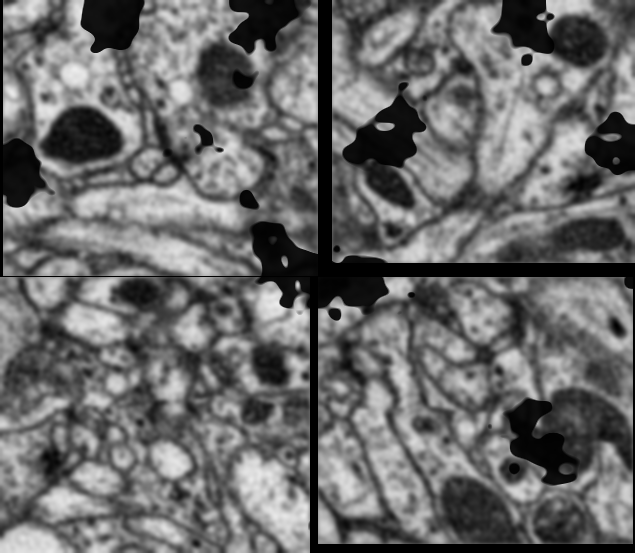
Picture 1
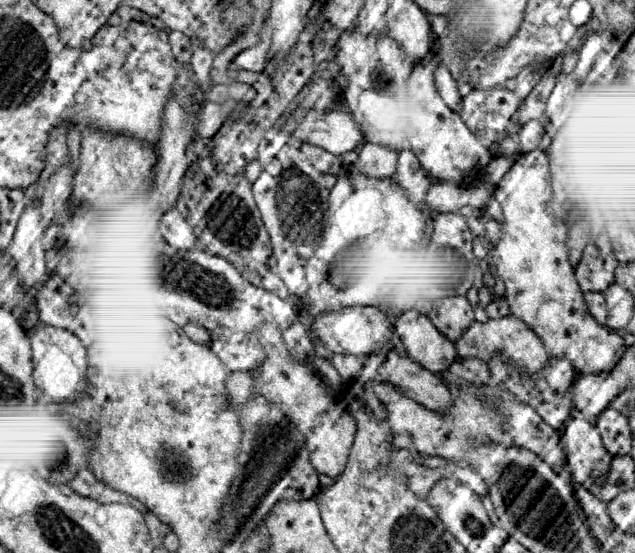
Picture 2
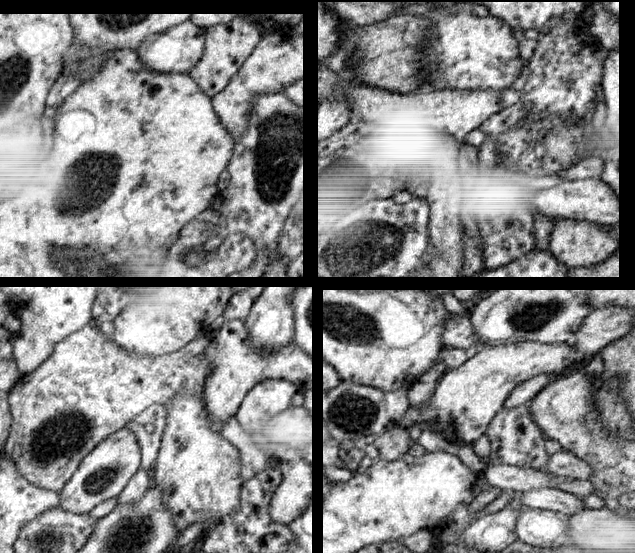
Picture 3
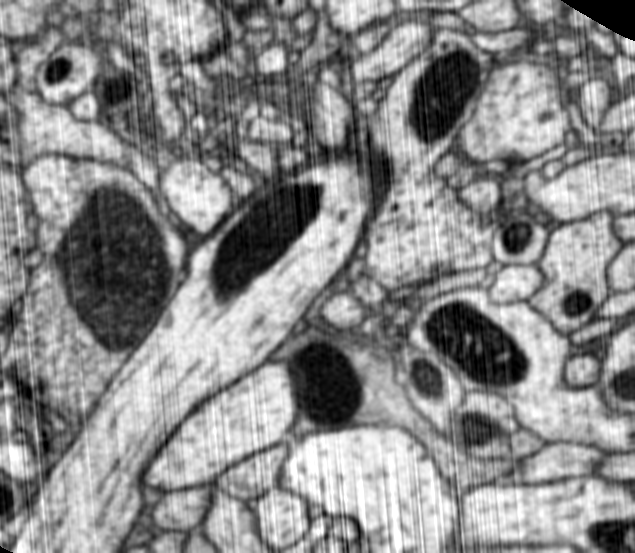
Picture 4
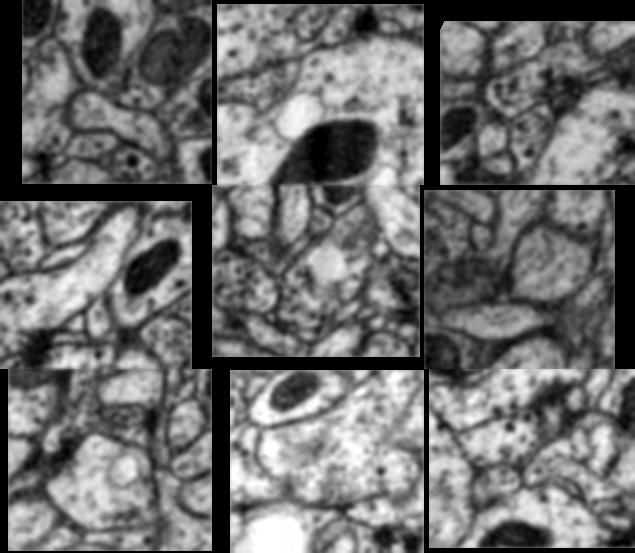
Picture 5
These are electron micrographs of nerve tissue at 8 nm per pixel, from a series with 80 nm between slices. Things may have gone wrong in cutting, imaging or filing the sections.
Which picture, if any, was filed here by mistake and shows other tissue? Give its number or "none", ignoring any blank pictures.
4

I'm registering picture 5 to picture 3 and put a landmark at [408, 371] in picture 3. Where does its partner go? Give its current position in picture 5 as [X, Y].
[44, 367]

